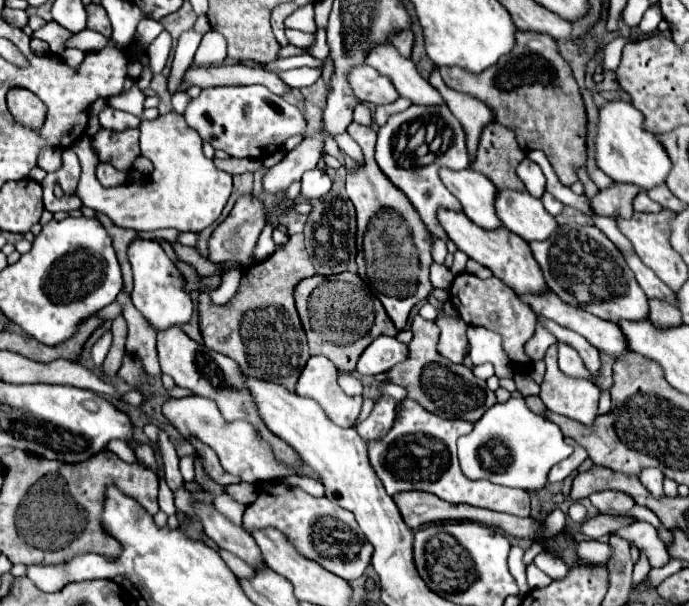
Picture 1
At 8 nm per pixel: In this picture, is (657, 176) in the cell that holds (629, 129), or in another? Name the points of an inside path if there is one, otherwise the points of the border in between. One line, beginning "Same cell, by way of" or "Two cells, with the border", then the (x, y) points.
Same cell, by way of (628, 156)

